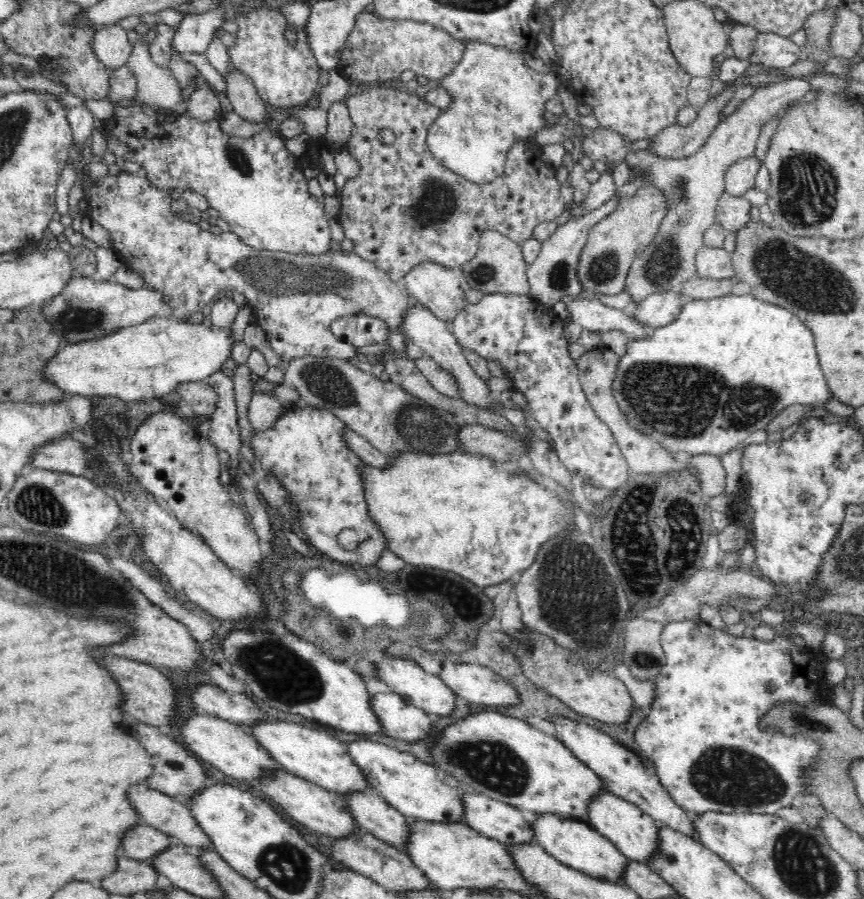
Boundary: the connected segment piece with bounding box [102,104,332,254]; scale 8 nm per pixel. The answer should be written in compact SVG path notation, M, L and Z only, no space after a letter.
M140 104L118 108L102 130L108 134L108 150L140 162L148 172L148 183L159 191L194 190L206 198L208 205L219 212L229 225L229 230L238 235L244 244L258 250L282 251L288 253L322 253L330 248L330 215L324 211L322 200L314 200L308 191L308 180L298 170L296 159L286 149L287 139L278 130L265 129L251 136L230 135L218 128L216 120L202 121L188 118L188 114L168 118L164 124L156 122L154 112Z

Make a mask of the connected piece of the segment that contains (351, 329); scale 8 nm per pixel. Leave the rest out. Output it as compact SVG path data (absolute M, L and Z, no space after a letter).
M348 316L338 318L332 324L333 334L339 341L346 344L361 346L372 346L375 341L378 344L388 344L384 323L376 318L367 316Z

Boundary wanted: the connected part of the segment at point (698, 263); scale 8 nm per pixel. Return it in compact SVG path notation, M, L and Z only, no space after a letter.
M710 244L702 245L695 258L696 276L722 280L734 277L734 267L731 262L731 254L723 248L716 248Z

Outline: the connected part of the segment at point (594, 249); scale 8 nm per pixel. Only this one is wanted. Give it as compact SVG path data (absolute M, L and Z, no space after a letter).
M650 183L640 185L633 196L621 198L614 212L594 224L588 232L578 262L578 279L582 283L583 292L591 295L622 292L635 256L654 240L664 213L665 200L659 189Z

